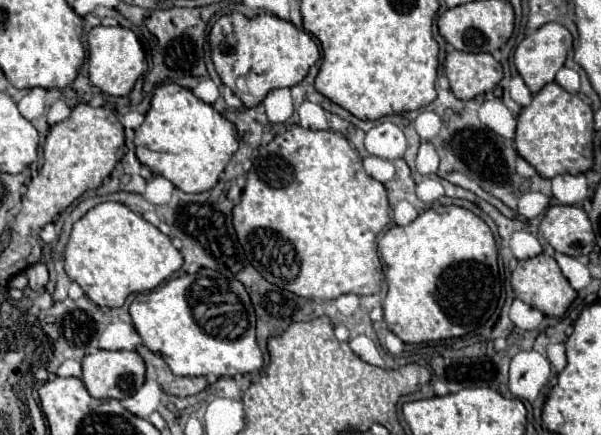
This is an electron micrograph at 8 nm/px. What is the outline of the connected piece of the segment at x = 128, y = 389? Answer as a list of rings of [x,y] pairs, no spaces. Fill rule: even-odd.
[[[96,351],[82,359],[82,381],[96,399],[126,399],[144,385],[144,361],[136,351]]]

